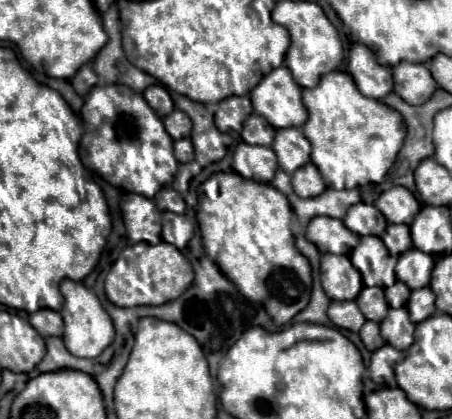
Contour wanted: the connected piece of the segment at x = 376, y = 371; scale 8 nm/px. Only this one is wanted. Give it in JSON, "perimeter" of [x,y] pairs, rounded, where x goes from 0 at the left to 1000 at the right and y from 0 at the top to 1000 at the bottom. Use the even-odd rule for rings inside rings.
{"perimeter":[[[850,821],[832,840],[823,840],[823,864],[819,864],[819,902],[841,916],[841,921],[876,921],[872,902],[872,874],[876,864],[889,859],[889,840],[876,835],[863,821]]]}

